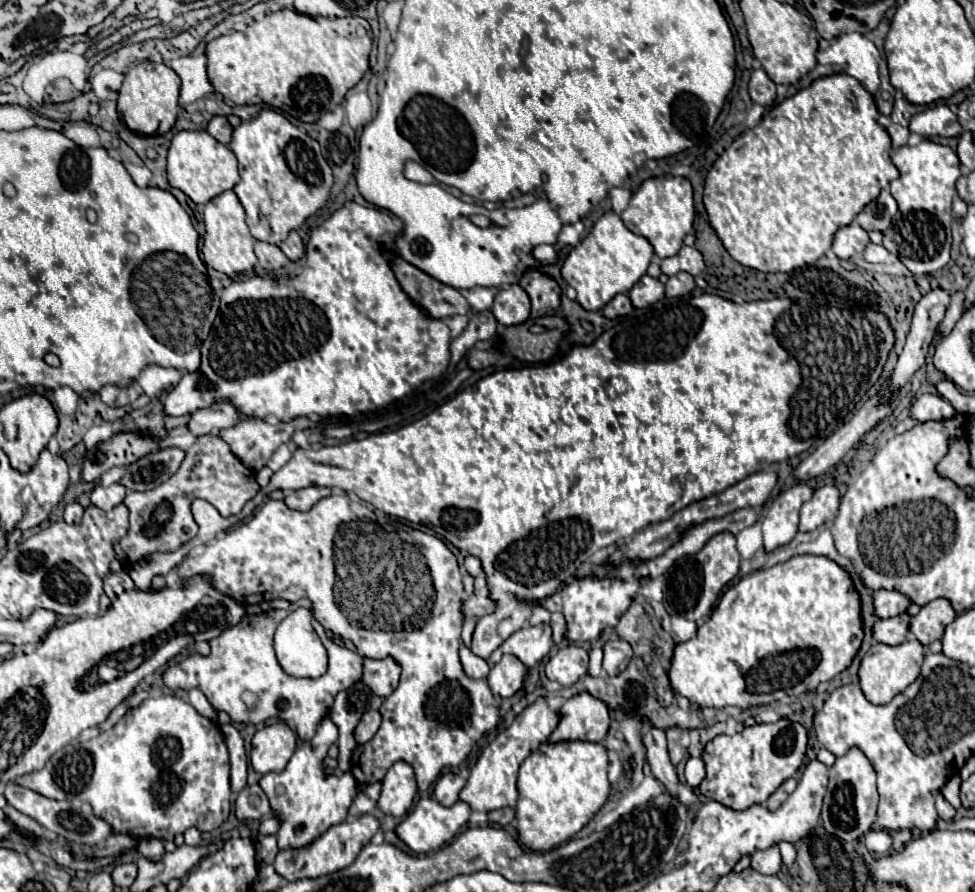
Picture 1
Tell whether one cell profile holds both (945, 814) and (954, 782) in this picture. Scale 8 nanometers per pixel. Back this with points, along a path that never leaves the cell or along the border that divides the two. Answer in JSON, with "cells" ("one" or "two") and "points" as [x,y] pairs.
{"cells":"two","points":[[940,792],[945,796],[945,799],[947,799],[947,801],[949,801],[949,803],[951,803],[953,807],[955,807],[956,810],[960,811]]}

